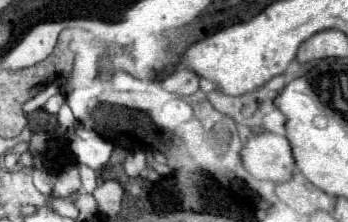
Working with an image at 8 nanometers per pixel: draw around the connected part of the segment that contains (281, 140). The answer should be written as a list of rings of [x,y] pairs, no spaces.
[[[270,131],[254,133],[244,143],[240,157],[244,169],[256,179],[282,183],[296,171],[288,139]]]

